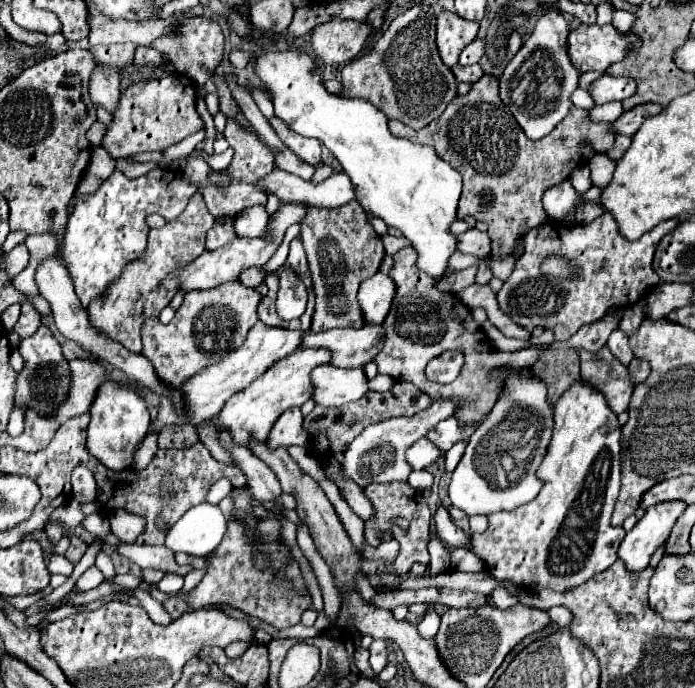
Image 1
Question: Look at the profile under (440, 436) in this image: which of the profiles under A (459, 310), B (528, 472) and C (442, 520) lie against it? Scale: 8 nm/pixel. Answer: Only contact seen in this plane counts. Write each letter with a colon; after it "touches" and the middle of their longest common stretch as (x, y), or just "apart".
A: touches (460, 426)
B: touches (471, 433)
C: apart

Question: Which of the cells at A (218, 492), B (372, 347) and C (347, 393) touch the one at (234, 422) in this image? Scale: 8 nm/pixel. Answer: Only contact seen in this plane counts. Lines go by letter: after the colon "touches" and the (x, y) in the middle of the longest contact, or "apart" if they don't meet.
A: apart
B: touches (322, 347)
C: touches (311, 377)

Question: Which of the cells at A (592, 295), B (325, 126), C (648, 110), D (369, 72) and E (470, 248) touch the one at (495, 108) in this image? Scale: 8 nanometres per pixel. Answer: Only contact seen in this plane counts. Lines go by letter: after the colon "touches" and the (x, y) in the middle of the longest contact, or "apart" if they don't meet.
A: touches (533, 227)
B: touches (437, 156)
C: touches (618, 134)
D: touches (429, 123)
E: touches (490, 243)

